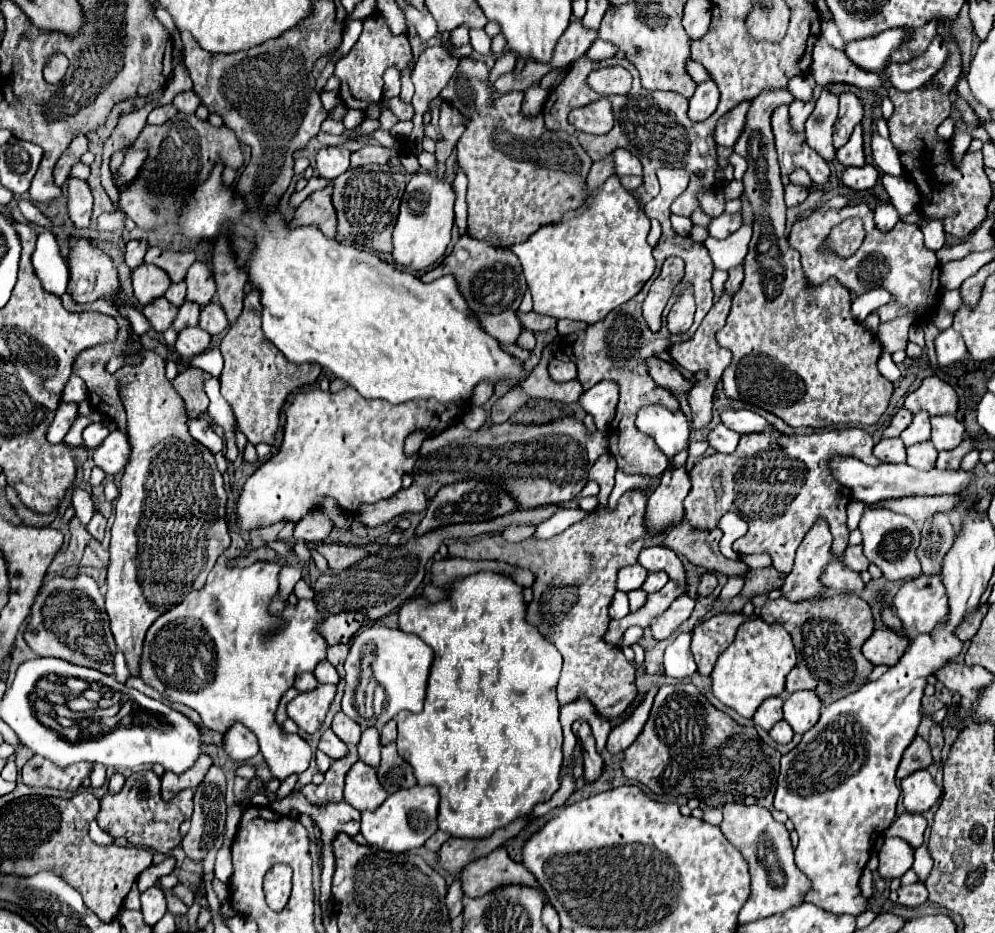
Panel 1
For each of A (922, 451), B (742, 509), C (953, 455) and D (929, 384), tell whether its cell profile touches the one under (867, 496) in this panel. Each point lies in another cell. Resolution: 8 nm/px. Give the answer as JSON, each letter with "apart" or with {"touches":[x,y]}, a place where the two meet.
{"A":{"touches":[918,468]},"B":{"touches":[853,458]},"C":{"touches":[946,469]},"D":"apart"}

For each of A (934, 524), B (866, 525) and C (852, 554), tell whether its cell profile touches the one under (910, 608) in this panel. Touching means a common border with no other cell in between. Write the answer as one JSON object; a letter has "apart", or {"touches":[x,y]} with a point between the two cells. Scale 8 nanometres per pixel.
{"A":{"touches":[931,574]},"B":{"touches":[913,577]},"C":"apart"}

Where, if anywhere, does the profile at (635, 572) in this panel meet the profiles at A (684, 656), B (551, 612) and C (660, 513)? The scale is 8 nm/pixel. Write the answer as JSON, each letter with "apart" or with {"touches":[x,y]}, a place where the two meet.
{"A":"apart","B":{"touches":[619,570]},"C":"apart"}

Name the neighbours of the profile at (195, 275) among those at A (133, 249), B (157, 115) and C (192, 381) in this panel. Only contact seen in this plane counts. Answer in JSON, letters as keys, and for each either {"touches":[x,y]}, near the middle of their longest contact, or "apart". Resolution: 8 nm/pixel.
{"A":"apart","B":"apart","C":"apart"}

